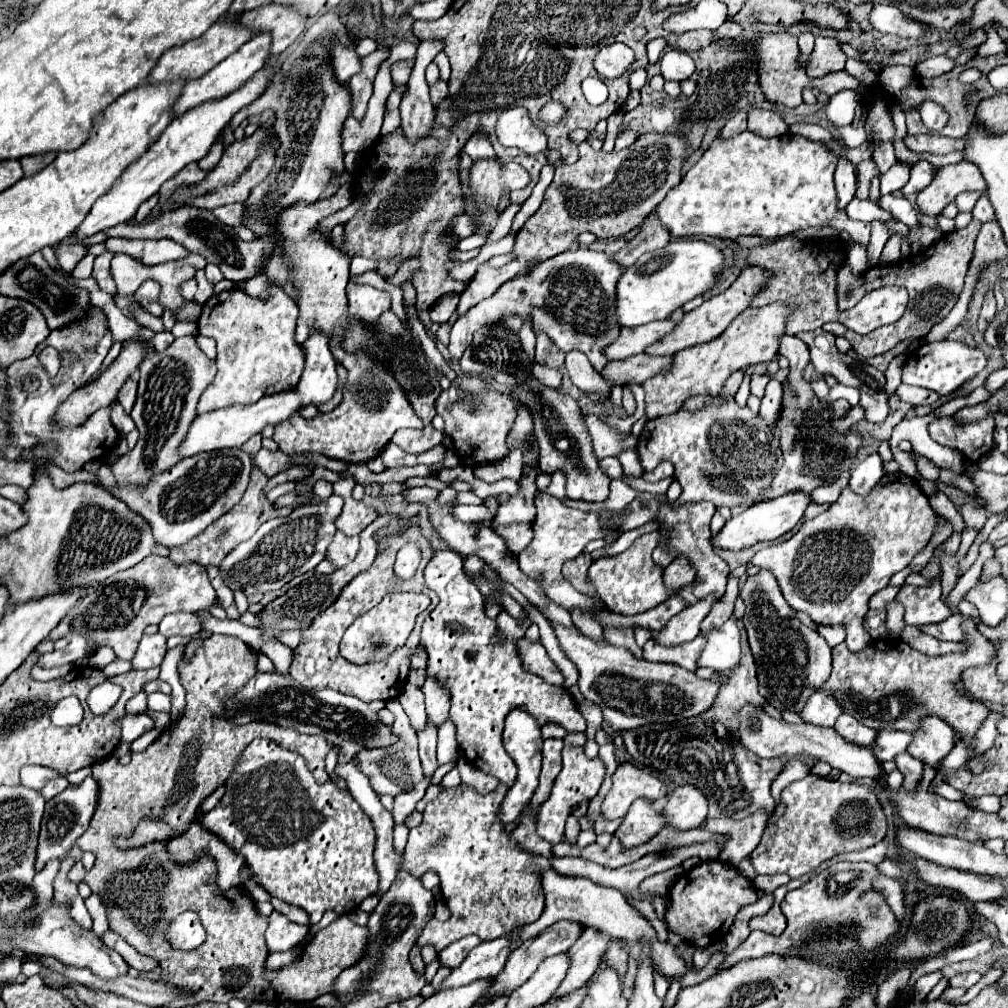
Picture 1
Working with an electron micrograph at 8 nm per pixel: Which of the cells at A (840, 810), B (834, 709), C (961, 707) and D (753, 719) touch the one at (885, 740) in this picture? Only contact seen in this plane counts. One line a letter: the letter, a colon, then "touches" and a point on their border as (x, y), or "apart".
A: apart
B: apart
C: touches (896, 730)
D: touches (874, 756)

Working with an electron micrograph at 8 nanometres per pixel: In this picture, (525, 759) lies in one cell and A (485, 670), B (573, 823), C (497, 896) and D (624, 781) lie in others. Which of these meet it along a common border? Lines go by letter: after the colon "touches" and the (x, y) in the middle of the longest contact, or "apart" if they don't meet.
A: touches (502, 737)
B: apart
C: touches (498, 807)
D: apart

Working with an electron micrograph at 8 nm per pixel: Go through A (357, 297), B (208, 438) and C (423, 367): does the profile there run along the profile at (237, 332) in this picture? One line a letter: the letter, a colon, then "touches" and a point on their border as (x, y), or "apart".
A: apart
B: touches (266, 395)
C: touches (296, 324)

